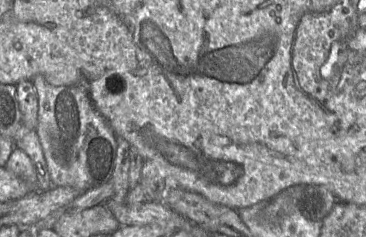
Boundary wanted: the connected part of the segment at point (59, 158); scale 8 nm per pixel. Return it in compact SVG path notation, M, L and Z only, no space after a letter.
M38 74L32 78L38 99L36 133L53 186L72 187L82 193L107 183L113 174L116 136L80 86L53 86Z

